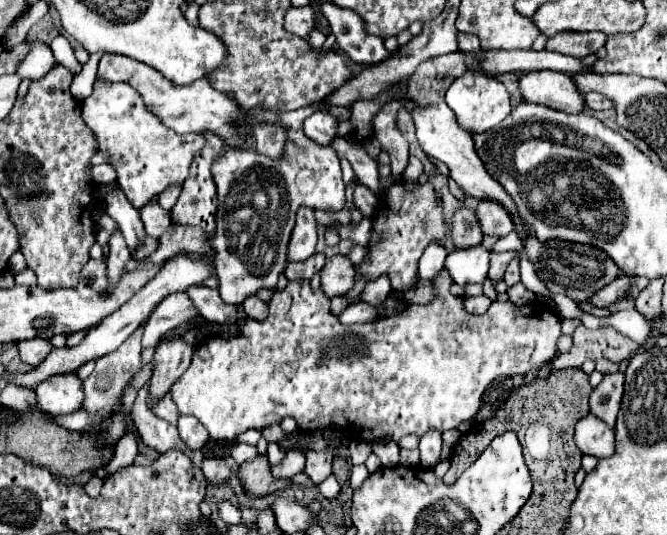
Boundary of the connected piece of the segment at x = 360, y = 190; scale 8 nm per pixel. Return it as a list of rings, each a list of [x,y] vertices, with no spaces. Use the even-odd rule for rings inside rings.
[[[359,183],[355,187],[355,193],[353,193],[353,203],[363,213],[363,217],[371,217],[375,207],[377,207],[377,197],[365,185]]]

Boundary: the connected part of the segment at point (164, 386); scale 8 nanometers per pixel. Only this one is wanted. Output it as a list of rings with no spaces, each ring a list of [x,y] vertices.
[[[175,337],[159,343],[155,357],[157,357],[157,369],[153,371],[149,383],[149,395],[153,403],[161,401],[171,391],[173,383],[187,371],[193,357],[193,347],[183,343],[181,337]]]

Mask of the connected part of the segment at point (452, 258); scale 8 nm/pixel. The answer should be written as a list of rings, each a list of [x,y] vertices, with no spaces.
[[[481,245],[471,249],[455,249],[445,259],[445,269],[455,283],[483,283],[489,271],[489,251]]]

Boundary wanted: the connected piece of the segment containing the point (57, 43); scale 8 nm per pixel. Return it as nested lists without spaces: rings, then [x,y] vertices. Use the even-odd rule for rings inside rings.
[[[58,35],[49,45],[58,64],[69,69],[73,74],[81,71],[82,65],[77,61],[69,41]]]

